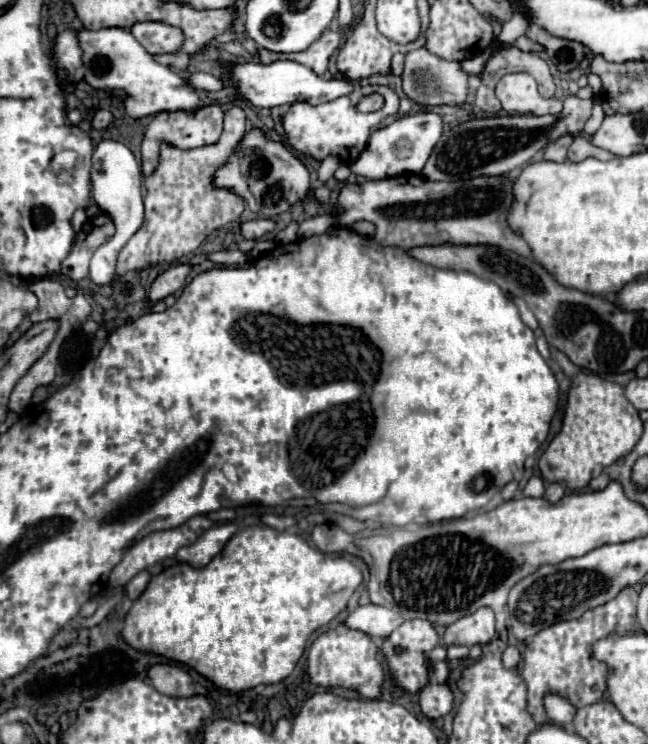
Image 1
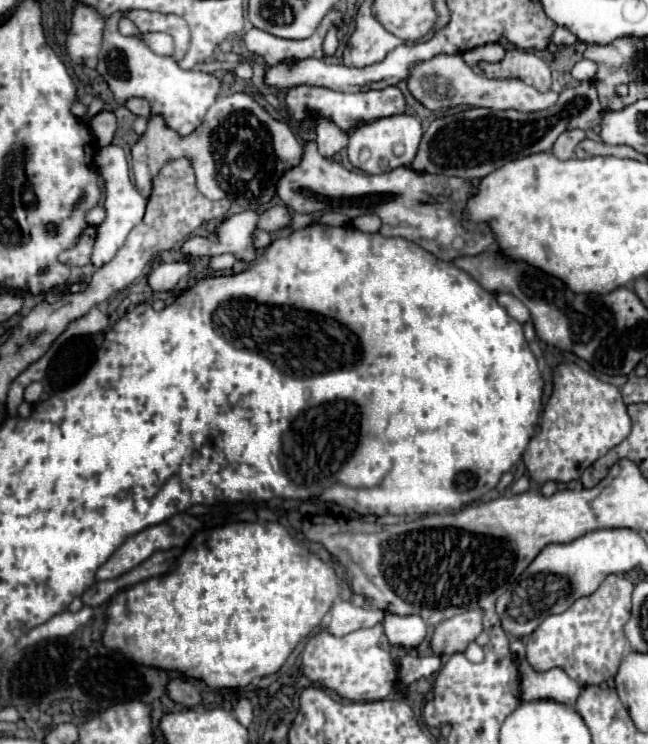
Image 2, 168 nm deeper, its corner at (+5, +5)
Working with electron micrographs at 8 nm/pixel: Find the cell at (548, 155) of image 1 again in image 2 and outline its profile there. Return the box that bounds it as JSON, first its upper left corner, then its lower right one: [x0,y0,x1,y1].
[552,129,586,159]

